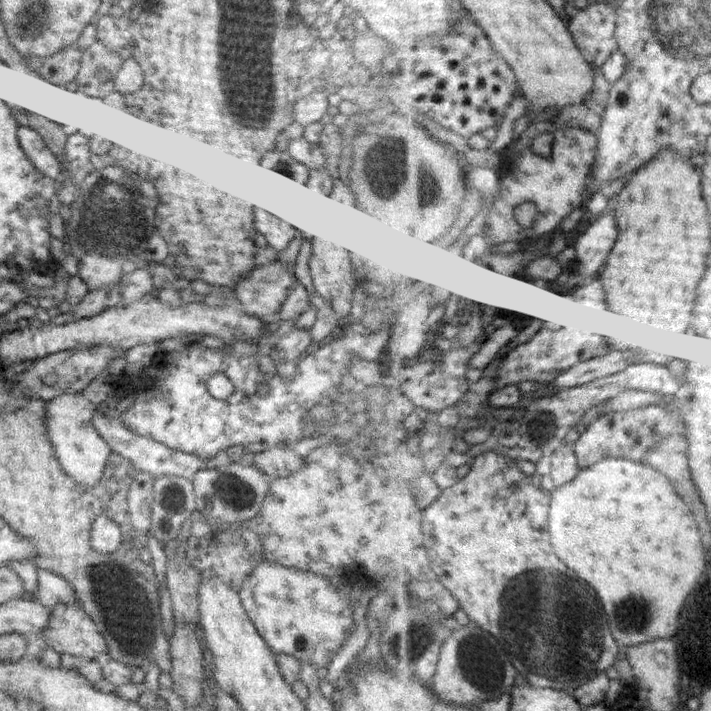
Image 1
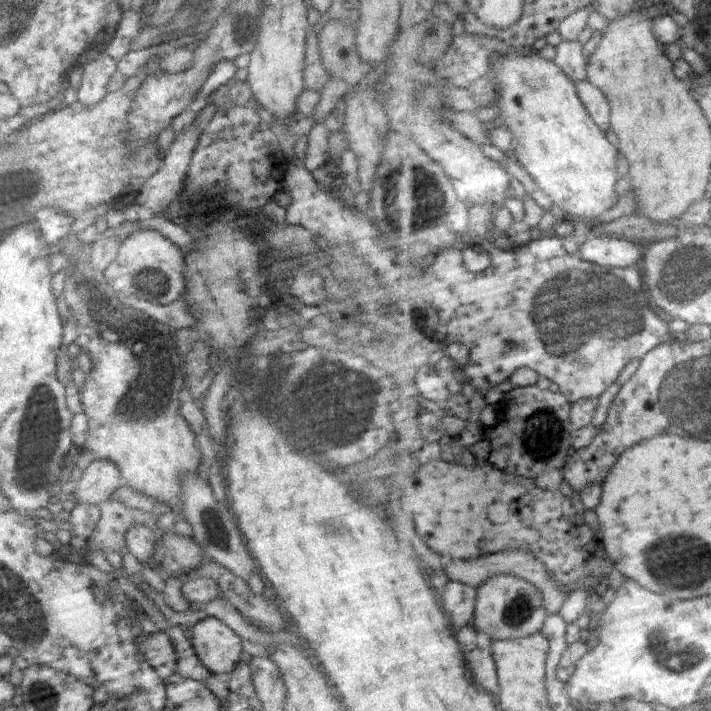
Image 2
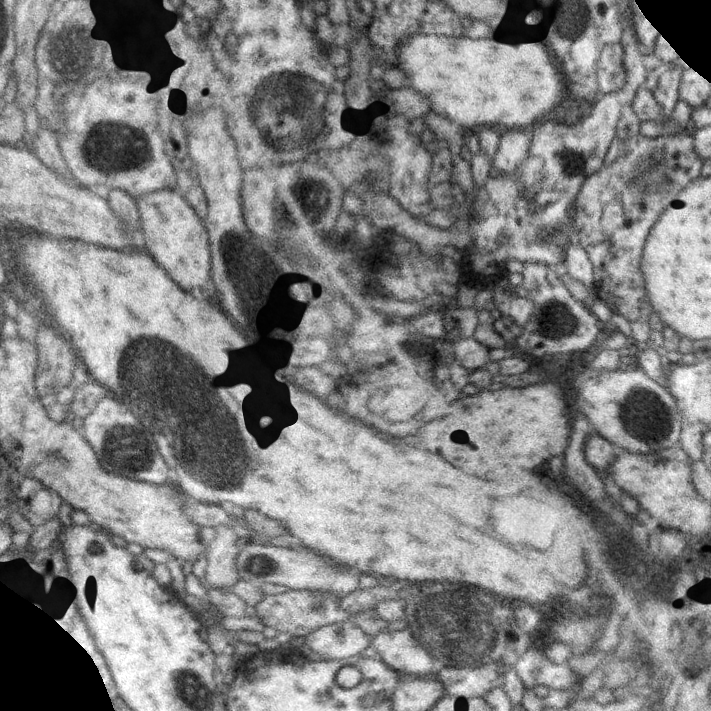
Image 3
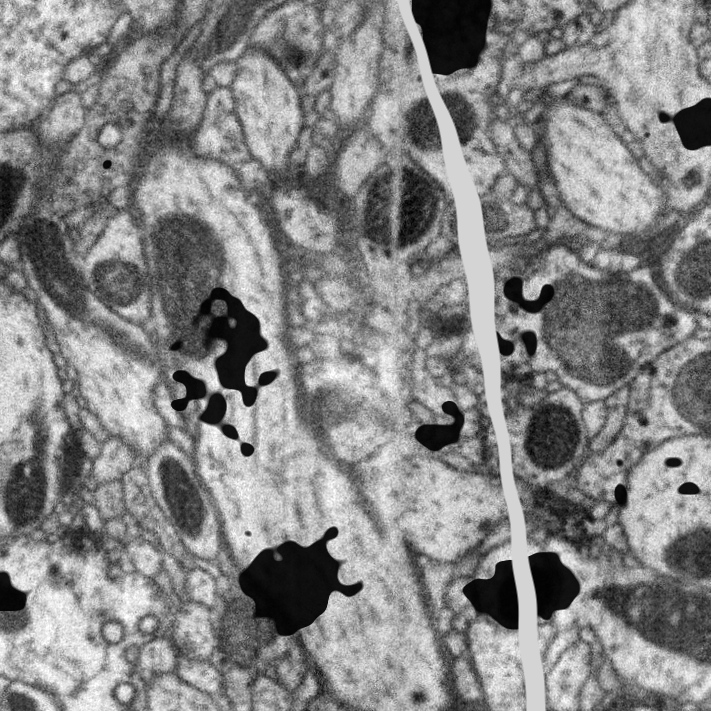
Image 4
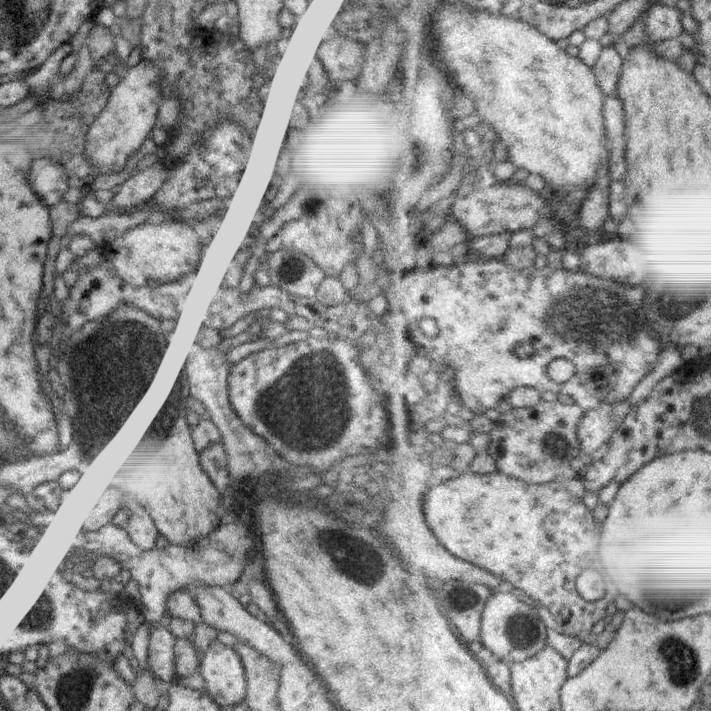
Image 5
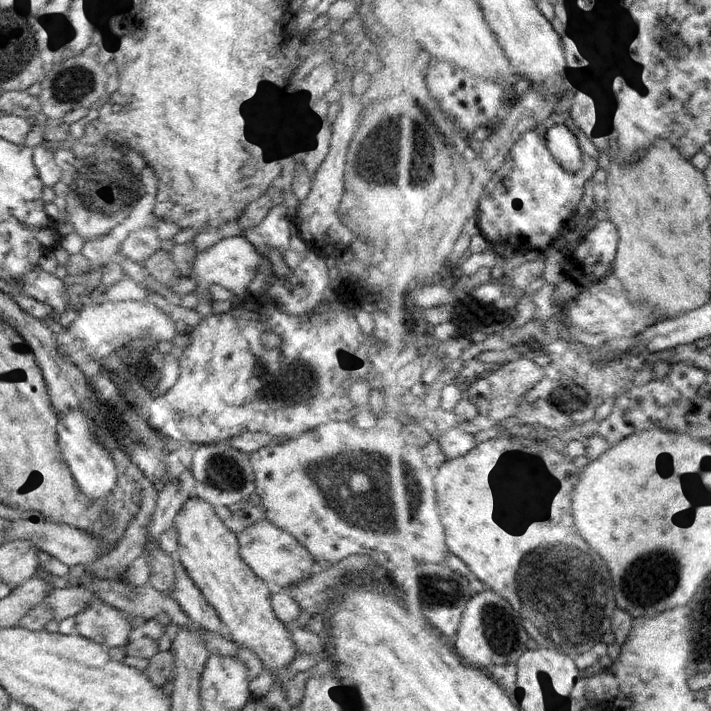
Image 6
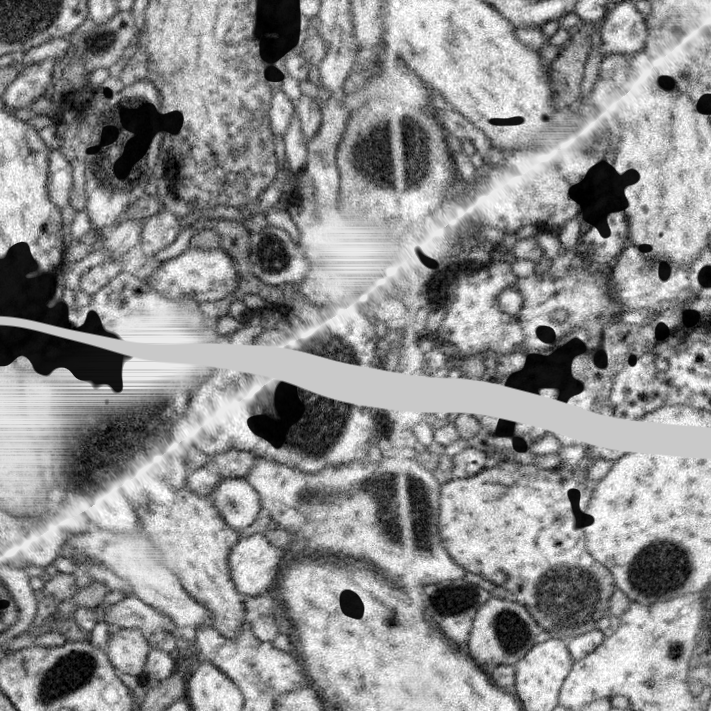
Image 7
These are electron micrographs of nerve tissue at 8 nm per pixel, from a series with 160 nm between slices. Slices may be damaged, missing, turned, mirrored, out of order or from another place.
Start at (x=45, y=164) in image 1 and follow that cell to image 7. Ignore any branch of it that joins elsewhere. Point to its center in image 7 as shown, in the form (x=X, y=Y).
(x=37, y=82)

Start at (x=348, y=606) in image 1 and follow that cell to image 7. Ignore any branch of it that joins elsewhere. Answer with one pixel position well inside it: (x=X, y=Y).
(x=254, y=563)

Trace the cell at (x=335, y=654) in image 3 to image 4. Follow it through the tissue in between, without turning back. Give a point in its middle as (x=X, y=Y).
(x=146, y=560)

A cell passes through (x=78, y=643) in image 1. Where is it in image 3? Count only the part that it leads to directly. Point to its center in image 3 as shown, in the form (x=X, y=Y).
(x=416, y=696)

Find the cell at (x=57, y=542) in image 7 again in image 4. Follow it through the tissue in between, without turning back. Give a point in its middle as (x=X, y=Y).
(x=116, y=458)

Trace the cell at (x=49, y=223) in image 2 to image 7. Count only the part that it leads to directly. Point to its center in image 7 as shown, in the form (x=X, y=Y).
(x=60, y=183)

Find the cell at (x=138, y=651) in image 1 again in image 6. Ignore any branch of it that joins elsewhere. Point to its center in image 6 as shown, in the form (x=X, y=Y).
(x=2, y=408)

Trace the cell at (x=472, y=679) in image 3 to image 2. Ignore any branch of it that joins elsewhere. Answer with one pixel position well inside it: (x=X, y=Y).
(x=187, y=664)

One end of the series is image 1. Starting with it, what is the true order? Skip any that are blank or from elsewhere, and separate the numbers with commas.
1, 6, 7, 5, 2, 4, 3

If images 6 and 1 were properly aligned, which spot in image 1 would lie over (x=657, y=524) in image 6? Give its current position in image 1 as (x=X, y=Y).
(x=637, y=554)

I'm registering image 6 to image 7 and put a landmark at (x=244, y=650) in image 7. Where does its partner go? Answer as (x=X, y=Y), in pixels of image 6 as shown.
(x=254, y=620)

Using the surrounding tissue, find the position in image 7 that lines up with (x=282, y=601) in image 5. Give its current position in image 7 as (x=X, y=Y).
(x=276, y=607)

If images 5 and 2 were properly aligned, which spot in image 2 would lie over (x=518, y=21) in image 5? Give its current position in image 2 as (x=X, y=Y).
(x=499, y=19)

